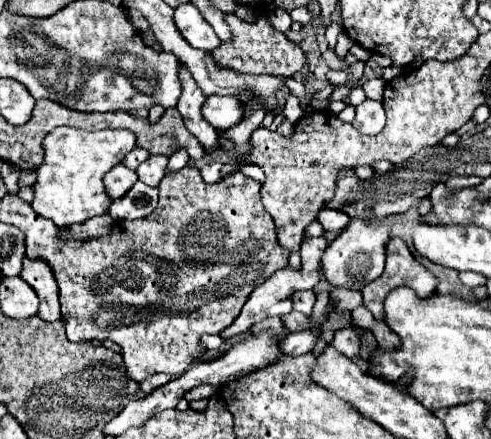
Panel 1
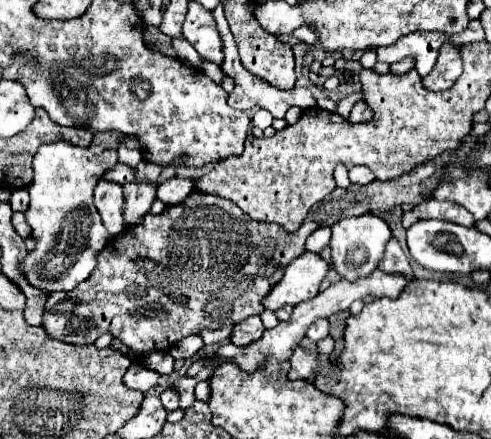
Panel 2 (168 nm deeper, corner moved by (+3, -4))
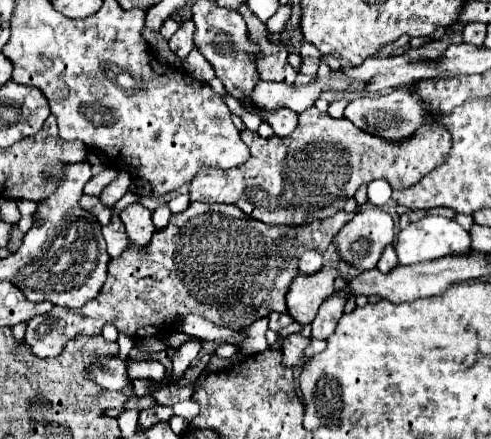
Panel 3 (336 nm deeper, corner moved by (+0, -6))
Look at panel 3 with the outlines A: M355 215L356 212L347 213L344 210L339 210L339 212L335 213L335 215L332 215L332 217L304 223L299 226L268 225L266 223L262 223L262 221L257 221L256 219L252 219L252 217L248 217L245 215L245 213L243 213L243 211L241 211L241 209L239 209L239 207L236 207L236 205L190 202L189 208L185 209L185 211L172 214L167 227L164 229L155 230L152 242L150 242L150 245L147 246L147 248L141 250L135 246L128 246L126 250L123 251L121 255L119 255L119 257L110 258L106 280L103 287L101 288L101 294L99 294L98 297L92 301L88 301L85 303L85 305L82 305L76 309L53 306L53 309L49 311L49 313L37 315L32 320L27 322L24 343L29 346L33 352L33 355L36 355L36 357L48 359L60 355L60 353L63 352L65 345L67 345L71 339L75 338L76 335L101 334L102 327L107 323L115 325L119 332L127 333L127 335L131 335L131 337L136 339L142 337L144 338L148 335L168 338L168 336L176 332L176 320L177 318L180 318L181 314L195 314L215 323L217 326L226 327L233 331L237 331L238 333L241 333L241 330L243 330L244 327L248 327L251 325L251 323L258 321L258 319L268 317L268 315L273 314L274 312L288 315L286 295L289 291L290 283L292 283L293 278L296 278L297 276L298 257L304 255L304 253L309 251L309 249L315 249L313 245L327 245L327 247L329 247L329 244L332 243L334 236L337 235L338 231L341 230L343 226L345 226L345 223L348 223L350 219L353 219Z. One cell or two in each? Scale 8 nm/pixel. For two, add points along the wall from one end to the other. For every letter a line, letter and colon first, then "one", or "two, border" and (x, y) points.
A: one

